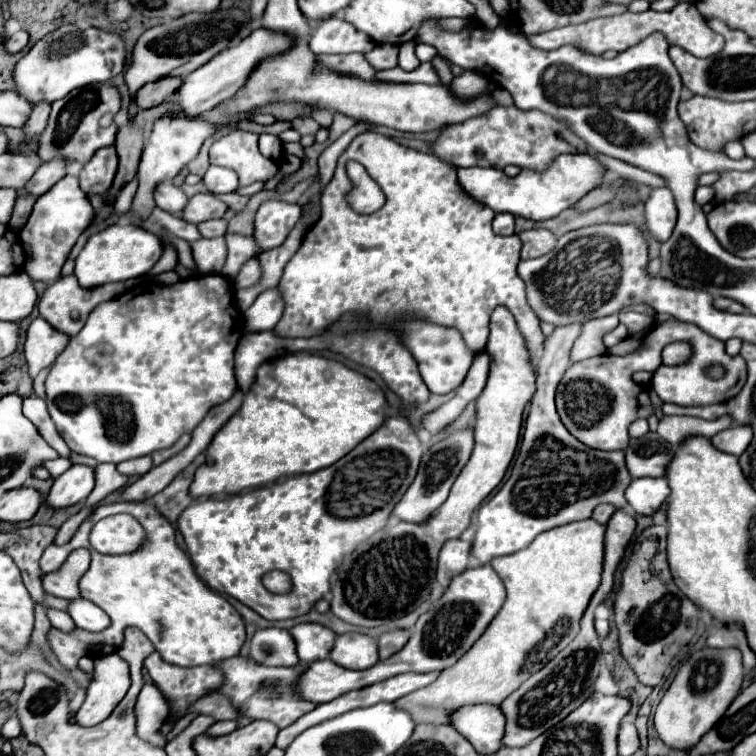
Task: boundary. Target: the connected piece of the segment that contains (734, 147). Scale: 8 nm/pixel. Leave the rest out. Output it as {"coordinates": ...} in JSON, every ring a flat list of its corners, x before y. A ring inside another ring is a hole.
{"coordinates":[[739,140,729,142,729,144,725,146,725,154,727,154,729,158,733,158,733,160,741,160,741,158,745,158,745,150,743,150,743,146,741,146]]}

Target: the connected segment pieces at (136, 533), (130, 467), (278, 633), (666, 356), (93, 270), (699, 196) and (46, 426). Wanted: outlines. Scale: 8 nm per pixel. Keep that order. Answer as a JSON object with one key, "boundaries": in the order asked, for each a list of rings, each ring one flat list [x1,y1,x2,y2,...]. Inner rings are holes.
{"boundaries":[[[117,514,105,520,99,520,91,534,91,546,101,554,125,554,133,552,143,538,143,528,129,514]],[[141,456,141,458,133,458,133,460,125,460,125,462,117,464,117,470,127,476,143,476,151,468,153,468,151,456]],[[265,628,257,630,251,638,253,660,265,666,295,666,299,664,299,656,295,652,295,640,289,630,283,628]],[[669,344,663,350,663,364,681,364,681,360,685,360,685,356,689,356,689,348,685,348,685,344]],[[115,224,93,234,87,240,85,248,75,260,75,276,81,286,89,286,89,288,107,282,141,278,157,264,161,254,163,254,163,242,155,234,135,224]],[[699,186,699,188,695,190,695,202,697,202,699,206,703,206,703,204,711,202,711,200,713,200,713,196,715,196,715,192,713,192,713,188,711,188,711,186]],[[31,396,31,398,25,398,23,400,23,412,25,416,35,424,35,428,41,432,41,436,59,452,59,456,65,456,69,458,69,446,63,442,63,438,57,434,57,428,47,412,47,406,45,406,45,400,43,398,37,398,37,396]]]}

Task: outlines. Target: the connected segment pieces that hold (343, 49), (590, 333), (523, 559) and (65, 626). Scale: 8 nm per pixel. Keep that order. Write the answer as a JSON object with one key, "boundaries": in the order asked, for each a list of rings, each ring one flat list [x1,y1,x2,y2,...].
{"boundaries":[[[337,14,327,20,321,20,309,40,309,48,315,54,367,54,373,46,373,40,365,32,359,32,353,24,349,24]],[[607,316,607,318,597,318,591,322,583,324,583,330,579,334,579,338,575,340,573,352,571,352,571,362,579,362,585,358,593,358,593,356,601,356,605,354,605,346,603,346,603,332,613,330,619,324,619,318]],[[589,518,565,524,561,528,553,528,549,532,541,532,525,550,493,558,489,564,499,574,507,590,507,598,501,610,491,620,481,638,461,656,461,660,457,660,457,664,443,670,433,684,399,698,395,706,409,712,417,724,451,724,453,712,469,704,501,706,501,702,511,692,515,692,527,678,539,672,555,654,559,654,577,636,579,620,587,608,589,598,597,590,597,584,601,582,603,534,605,526]],[[45,608,45,614,47,614,51,626,55,626,63,632,69,632,69,630,75,628,75,624,73,624,73,620,69,618,67,612,61,612,61,610,55,610,55,608]]]}

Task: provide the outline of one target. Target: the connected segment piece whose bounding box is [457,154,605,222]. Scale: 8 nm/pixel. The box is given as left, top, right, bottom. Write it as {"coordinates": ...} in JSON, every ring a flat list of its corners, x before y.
{"coordinates":[[561,154,543,172,525,168,515,178,509,178,497,168,457,168,459,184,469,196,493,208,495,212,509,212,533,222,555,218,563,210,571,208,577,200,581,200,581,196,597,186,601,172,605,172,605,166,591,154]]}

